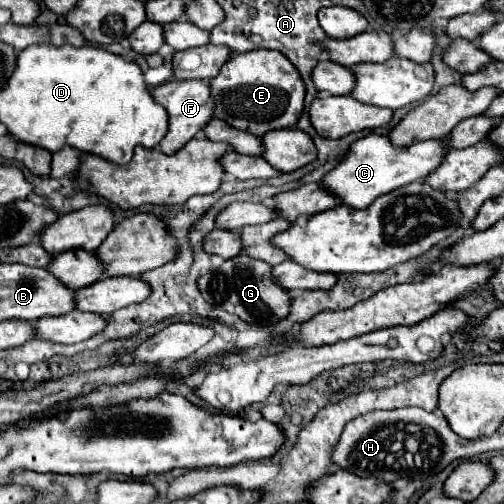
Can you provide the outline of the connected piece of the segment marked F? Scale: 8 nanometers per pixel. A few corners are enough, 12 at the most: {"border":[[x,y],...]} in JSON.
{"border":[[170,79],[152,95],[170,115],[174,155],[214,117],[210,83]]}

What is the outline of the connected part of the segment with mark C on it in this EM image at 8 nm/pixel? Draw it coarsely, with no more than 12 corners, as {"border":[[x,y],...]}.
{"border":[[386,135],[350,145],[324,187],[366,209],[434,173],[450,147],[396,147]]}

